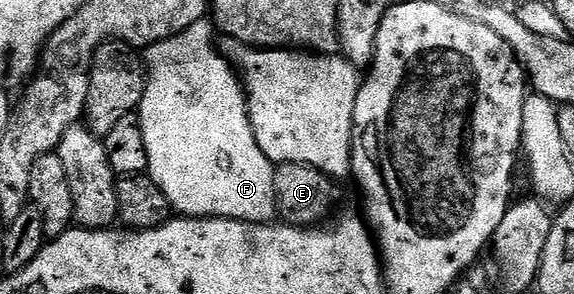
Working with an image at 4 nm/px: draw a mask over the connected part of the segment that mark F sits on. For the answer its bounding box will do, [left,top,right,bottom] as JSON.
[138,19,277,225]

